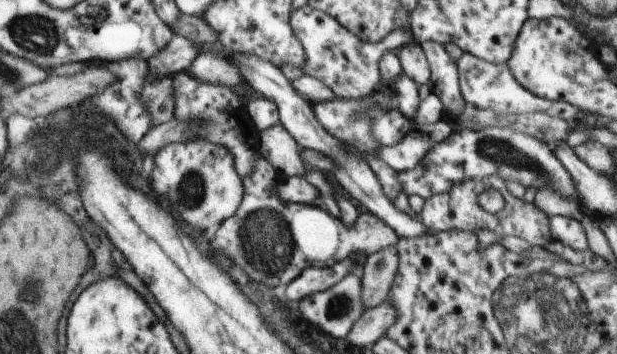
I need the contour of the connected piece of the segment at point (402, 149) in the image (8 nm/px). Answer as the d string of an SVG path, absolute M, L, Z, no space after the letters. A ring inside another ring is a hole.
M445 118L432 124L414 126L399 143L381 147L378 158L387 162L396 172L411 169L435 144L445 141L452 132Z

